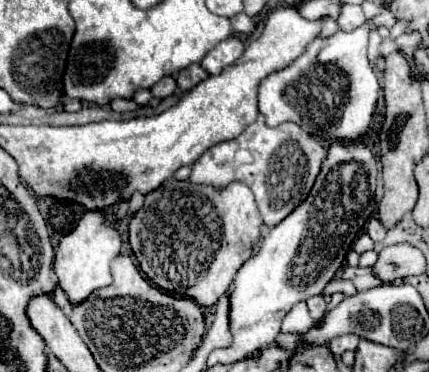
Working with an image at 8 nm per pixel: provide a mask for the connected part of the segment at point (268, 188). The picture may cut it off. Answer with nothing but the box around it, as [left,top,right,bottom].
[189,114,327,228]

